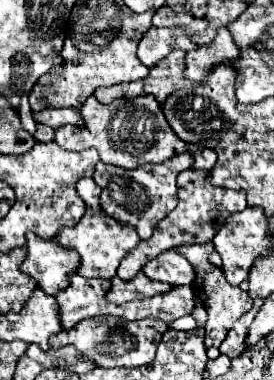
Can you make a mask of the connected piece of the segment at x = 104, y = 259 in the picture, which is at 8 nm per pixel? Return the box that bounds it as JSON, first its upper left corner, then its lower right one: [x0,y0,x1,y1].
[54,178,140,279]

